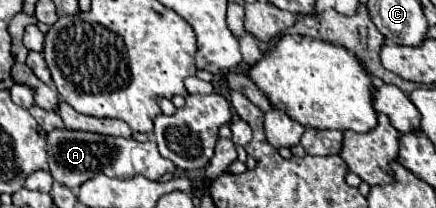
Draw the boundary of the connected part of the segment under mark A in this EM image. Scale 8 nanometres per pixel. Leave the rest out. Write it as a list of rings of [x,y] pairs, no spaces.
[[[52,130],[46,134],[48,142],[48,166],[50,174],[62,186],[74,190],[86,180],[96,174],[106,174],[118,180],[130,180],[138,174],[144,174],[150,180],[158,180],[166,172],[174,172],[174,164],[158,154],[156,144],[150,142],[136,142],[132,138],[122,136],[102,136],[82,130]]]

